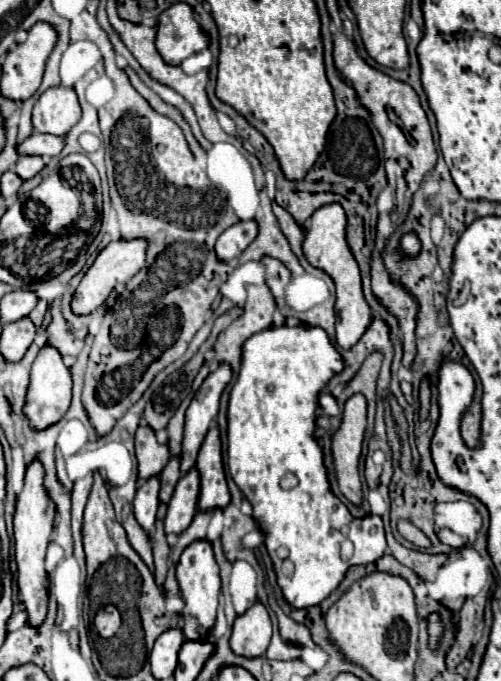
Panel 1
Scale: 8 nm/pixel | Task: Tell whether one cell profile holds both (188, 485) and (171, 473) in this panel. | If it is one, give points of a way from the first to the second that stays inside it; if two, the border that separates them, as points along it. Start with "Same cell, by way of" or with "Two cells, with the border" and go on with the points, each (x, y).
Two cells, with the border (167, 504), (170, 502), (170, 499), (174, 494), (174, 489), (176, 488), (178, 481), (181, 479), (181, 476)

